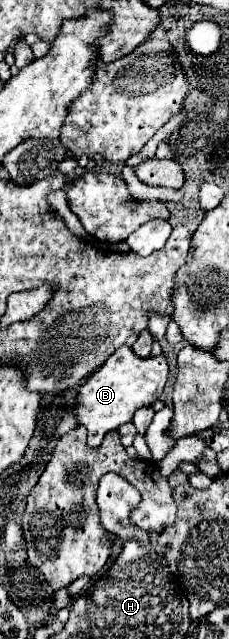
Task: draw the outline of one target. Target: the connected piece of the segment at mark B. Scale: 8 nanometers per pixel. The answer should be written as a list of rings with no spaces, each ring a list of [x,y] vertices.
[[[119,347],[103,363],[103,367],[97,369],[95,375],[91,375],[81,385],[73,405],[73,415],[77,417],[79,425],[87,429],[89,447],[99,447],[105,433],[117,431],[119,425],[129,423],[137,409],[153,405],[163,393],[167,373],[169,373],[169,367],[163,355],[141,359],[131,351],[131,347]]]

